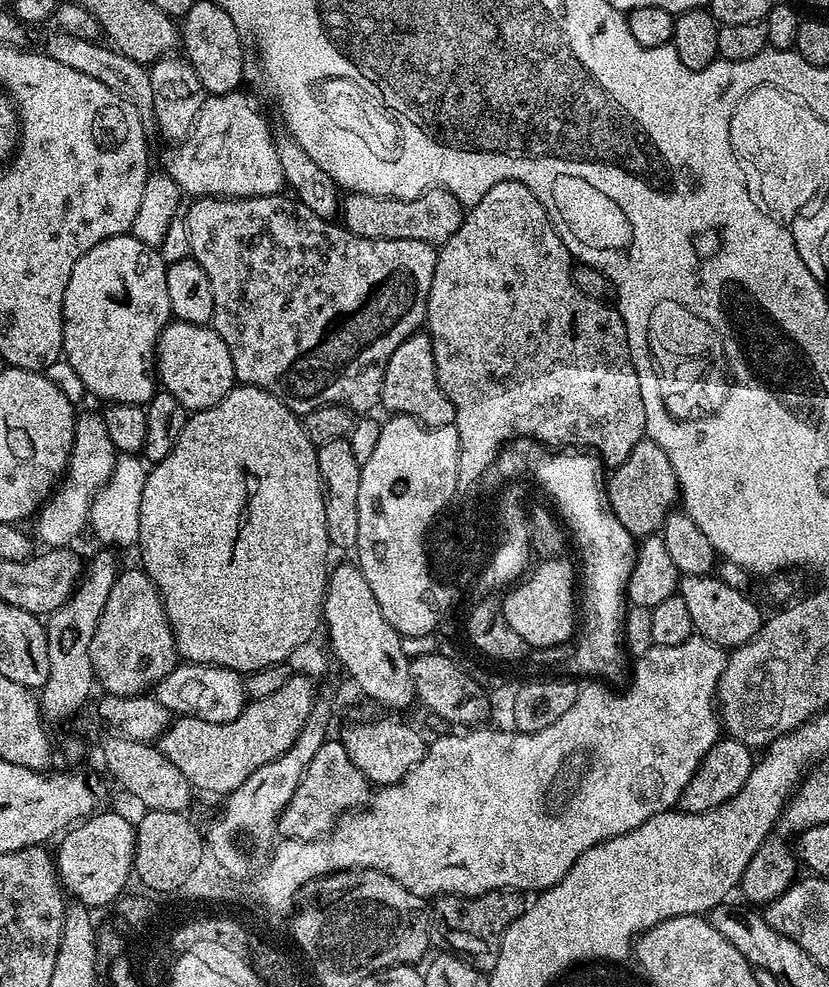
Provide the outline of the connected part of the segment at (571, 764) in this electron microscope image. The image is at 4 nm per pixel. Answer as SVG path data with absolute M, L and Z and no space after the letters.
M694 634L678 646L653 646L650 650L646 650L646 654L642 654L635 661L630 683L623 690L613 690L604 682L581 683L574 706L570 706L570 710L566 710L566 714L562 714L558 722L546 726L546 730L499 732L496 728L476 726L471 730L452 730L449 736L438 737L433 744L431 741L427 745L418 766L414 766L412 771L407 772L398 782L377 787L371 793L370 803L367 806L344 813L333 828L320 839L281 839L272 849L272 854L268 857L268 865L258 876L258 881L260 880L258 896L263 907L267 908L269 904L276 904L276 908L288 908L288 900L300 894L311 880L318 880L322 876L331 876L334 872L346 872L354 868L369 868L385 872L390 878L394 878L394 882L406 886L410 894L418 894L425 898L439 898L443 895L480 896L483 892L493 892L499 888L519 890L524 894L543 892L544 889L557 884L574 866L574 862L578 862L578 858L586 854L586 850L590 850L590 846L601 844L603 840L609 840L618 834L626 834L642 826L642 822L675 809L679 805L680 795L690 782L690 778L696 773L697 766L722 736L722 722L718 717L718 685L724 677L725 659L725 649L705 640L699 634Z

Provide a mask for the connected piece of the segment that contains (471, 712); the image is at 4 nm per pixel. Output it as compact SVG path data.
M441 651L418 655L409 661L411 681L414 682L416 697L434 715L452 723L452 726L476 726L490 712L489 693L473 680L471 673Z

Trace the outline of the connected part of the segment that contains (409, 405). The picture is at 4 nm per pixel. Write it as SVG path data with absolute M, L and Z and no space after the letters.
M423 331L415 332L386 362L386 374L382 378L379 403L389 408L389 413L409 416L428 428L450 428L455 425L454 402L446 398L442 386L438 386L438 374L434 366L432 340Z

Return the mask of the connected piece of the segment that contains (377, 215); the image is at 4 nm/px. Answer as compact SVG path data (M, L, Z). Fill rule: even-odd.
M429 188L412 200L396 200L393 196L371 196L348 192L342 200L342 224L356 236L371 240L413 240L439 246L452 237L464 221L466 208L454 194L443 188Z

